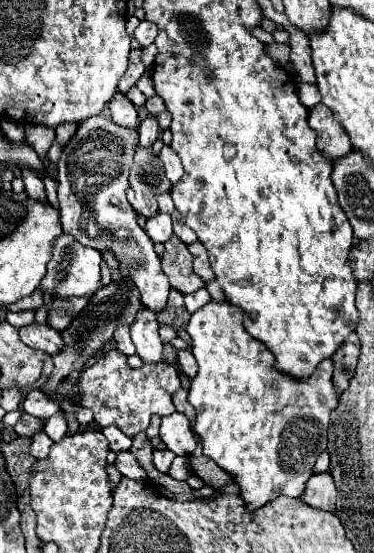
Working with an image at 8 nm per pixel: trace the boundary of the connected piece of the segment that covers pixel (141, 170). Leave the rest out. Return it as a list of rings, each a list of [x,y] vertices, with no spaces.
[[[139,146],[135,152],[135,162],[131,166],[129,184],[131,188],[127,190],[127,200],[145,218],[151,218],[151,214],[159,212],[155,194],[171,188],[171,182],[165,176],[161,160],[153,154],[151,148]]]

